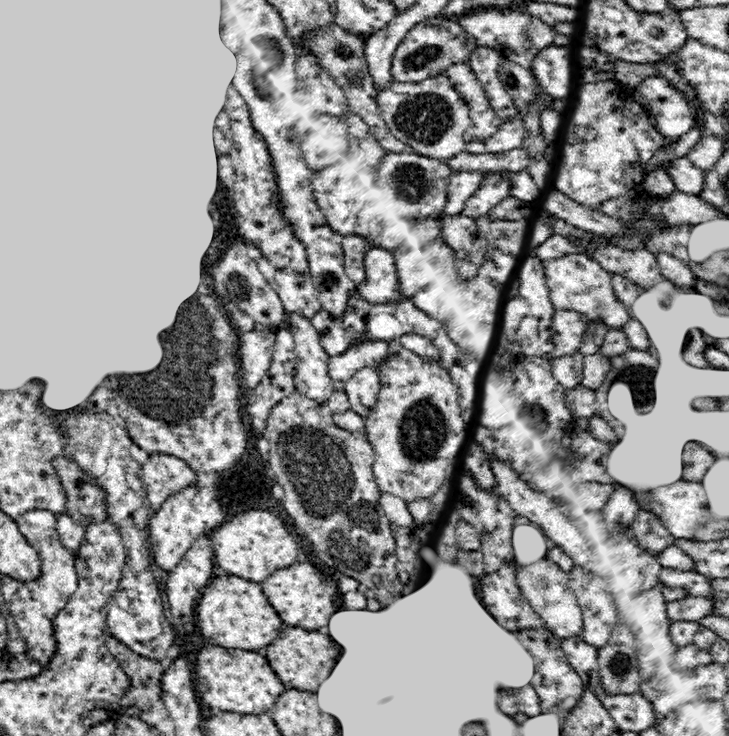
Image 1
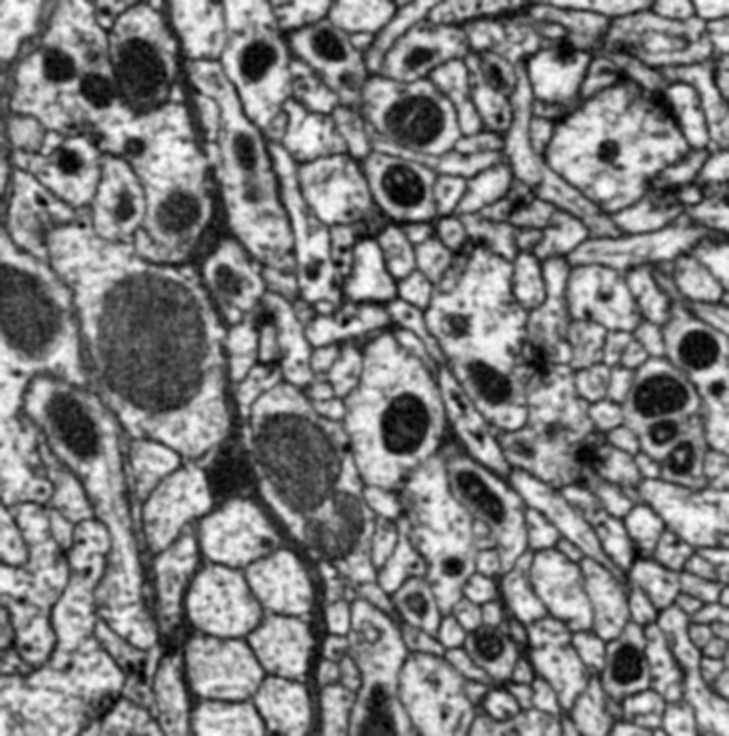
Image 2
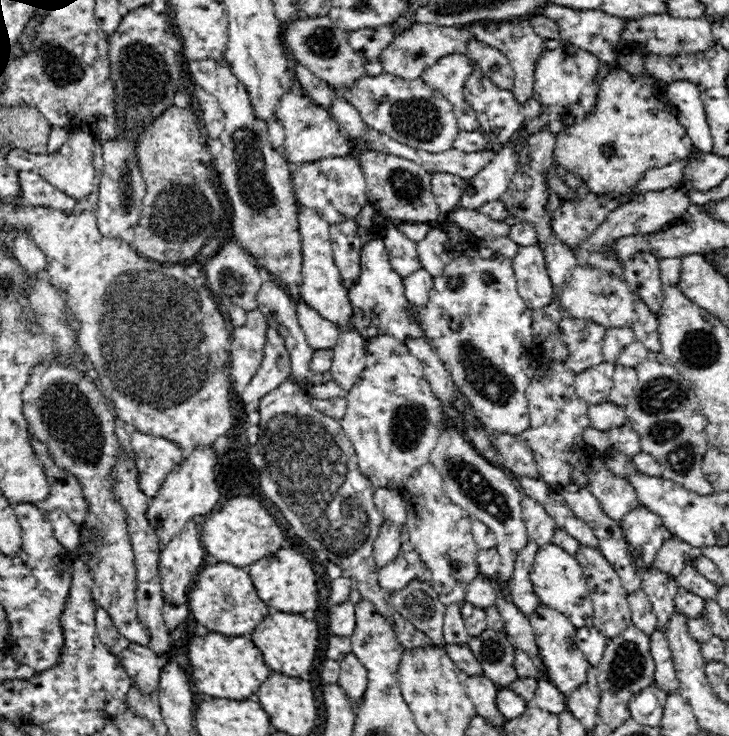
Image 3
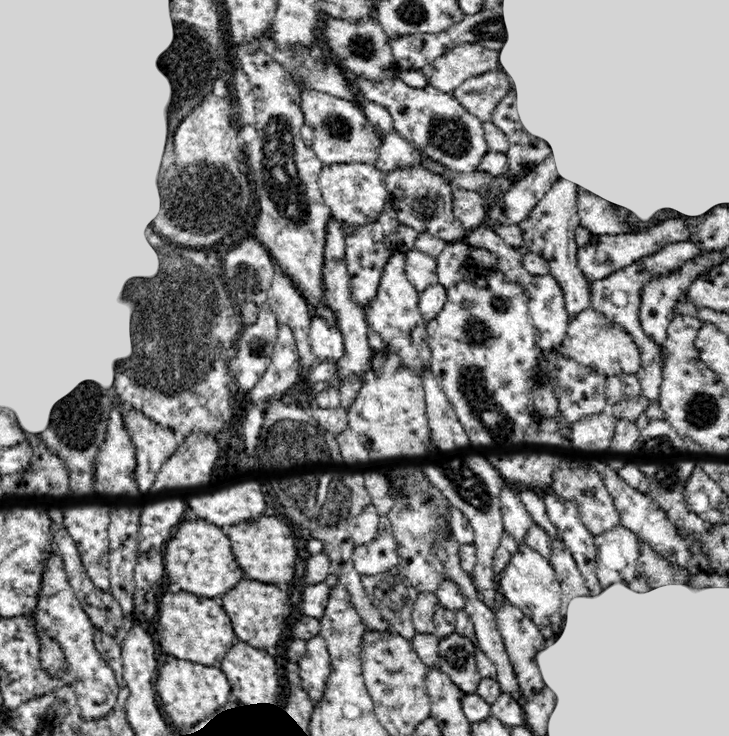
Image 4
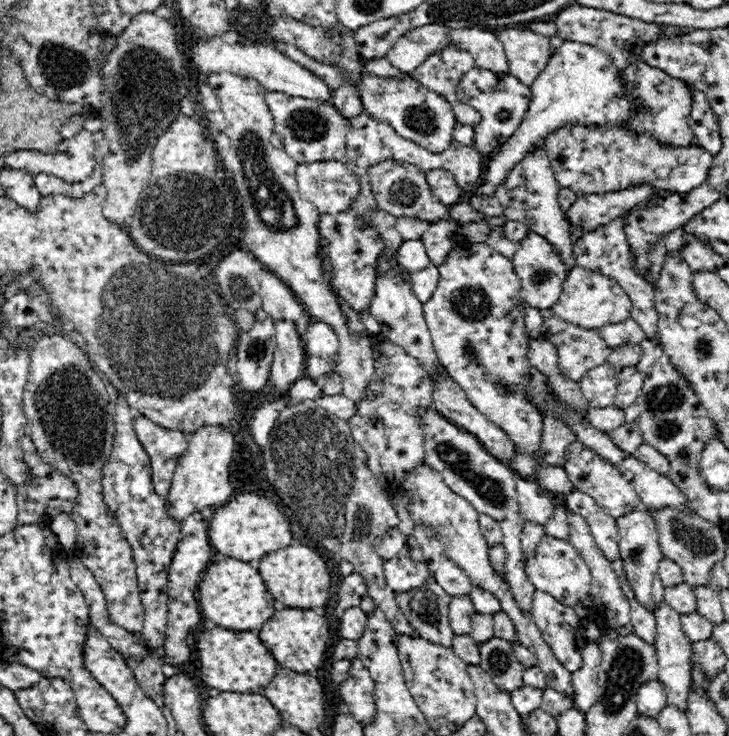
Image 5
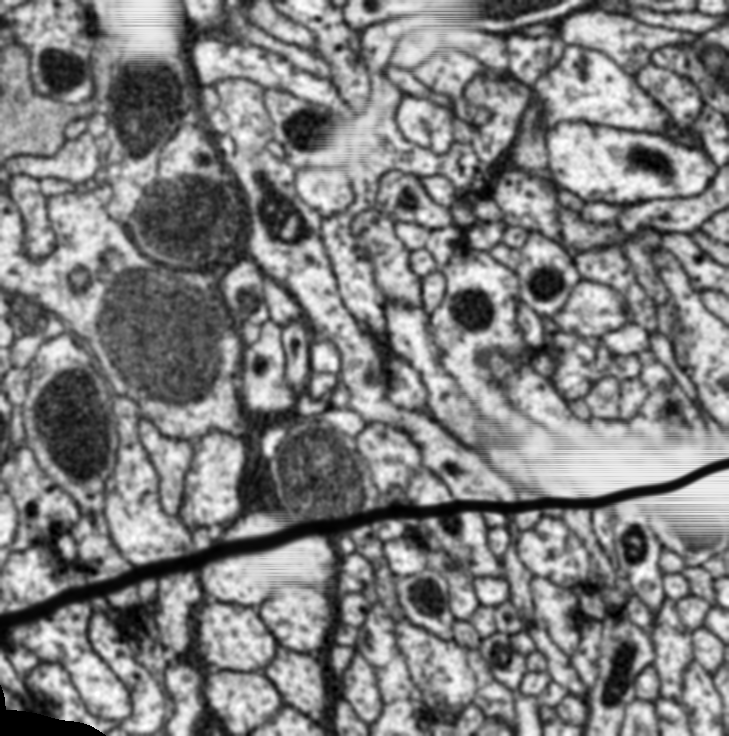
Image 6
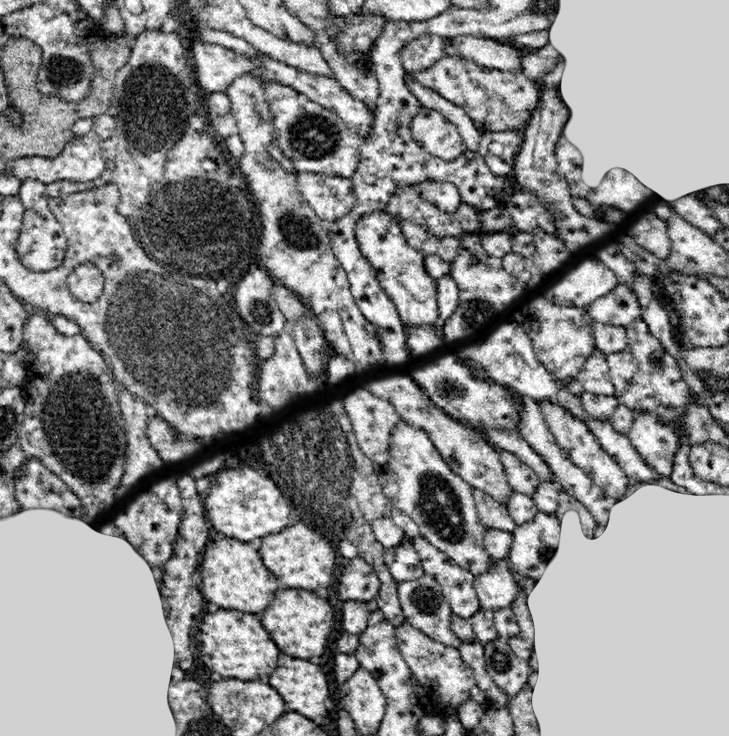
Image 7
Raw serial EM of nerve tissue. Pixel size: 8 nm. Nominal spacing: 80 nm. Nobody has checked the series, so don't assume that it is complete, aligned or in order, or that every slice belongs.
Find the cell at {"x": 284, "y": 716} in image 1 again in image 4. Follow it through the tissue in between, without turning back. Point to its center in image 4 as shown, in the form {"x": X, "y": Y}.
{"x": 253, "y": 674}

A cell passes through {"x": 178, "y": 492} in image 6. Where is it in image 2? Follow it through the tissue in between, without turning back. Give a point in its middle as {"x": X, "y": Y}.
{"x": 151, "y": 461}

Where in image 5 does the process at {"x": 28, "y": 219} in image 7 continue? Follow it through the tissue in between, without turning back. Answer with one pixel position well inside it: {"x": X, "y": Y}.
{"x": 18, "y": 185}

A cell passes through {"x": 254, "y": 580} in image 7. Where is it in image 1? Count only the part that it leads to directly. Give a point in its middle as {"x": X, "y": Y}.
{"x": 234, "y": 614}

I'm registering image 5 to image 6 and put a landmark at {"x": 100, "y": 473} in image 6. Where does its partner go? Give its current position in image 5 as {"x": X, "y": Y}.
{"x": 97, "y": 458}

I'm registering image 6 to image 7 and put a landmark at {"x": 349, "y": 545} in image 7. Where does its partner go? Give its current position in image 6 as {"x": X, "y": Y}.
{"x": 354, "y": 539}

